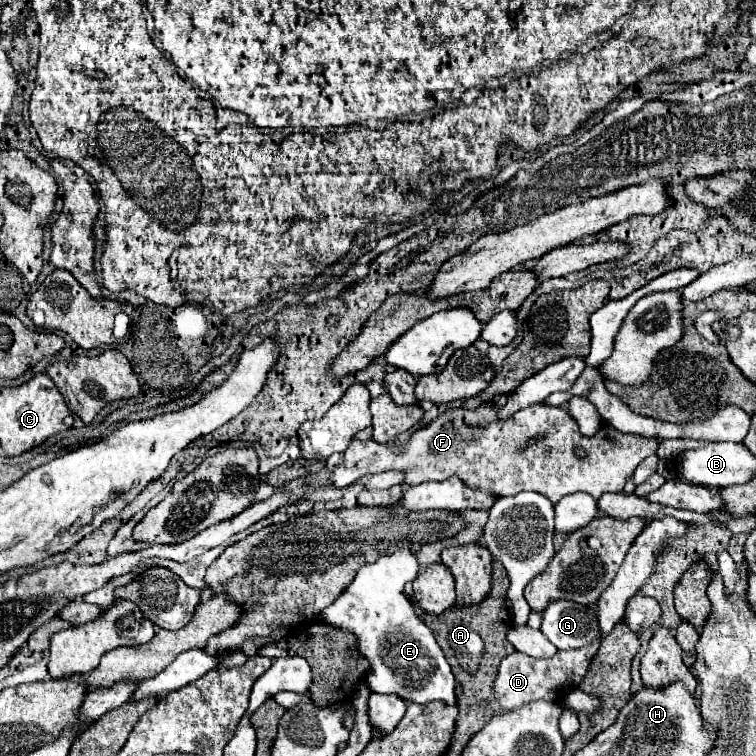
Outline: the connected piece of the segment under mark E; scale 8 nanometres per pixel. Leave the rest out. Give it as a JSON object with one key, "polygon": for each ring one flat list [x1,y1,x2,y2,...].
{"polygon":[[402,547,392,555,380,557,376,563,364,565,350,587,332,603,332,607,324,609,322,617,324,623,332,627,342,627,344,631,350,631,360,641,360,653,370,661,370,673,366,675,368,685,374,693,396,693,402,699,410,699,414,703,428,703,428,701,442,701,446,705,456,703,454,695,454,675,450,671,450,665,436,643,432,631,424,625,420,617,416,617,412,605,408,603,408,597,404,595,406,581,412,581,420,571,418,555,410,547]]}

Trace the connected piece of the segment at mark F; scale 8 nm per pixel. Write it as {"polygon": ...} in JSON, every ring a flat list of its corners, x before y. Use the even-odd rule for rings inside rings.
{"polygon":[[498,401,482,403,480,407,474,409,474,417,466,417,466,409,446,409,440,417,436,417,430,425,412,429,410,437,406,441,392,441,392,443,376,443,374,439,360,441,352,439,348,449,344,451,344,461,336,465,330,475,328,475,328,485,342,489,348,487,350,483,358,481,364,475,370,473,382,473,382,471,402,471,404,473,404,483,406,485,420,485,424,481,444,481,452,475,462,479,462,483,470,489,480,489,480,491,492,491,496,497,504,495,516,495,520,491,536,491,546,495,552,503,558,503,564,495,570,493,590,493,594,499,600,499,604,493,620,493,626,479,632,475,636,465,650,457,656,455,660,447,660,439,654,437,642,437,642,435,632,435,632,433,620,433,616,431,610,423,602,423,596,435,584,437,580,429,576,427,576,421,564,407,552,407,546,403,536,403,526,409,516,411,508,419,498,417],[550,449,554,453,552,459,544,459,542,451],[576,449,584,449,584,457,576,455]]}

